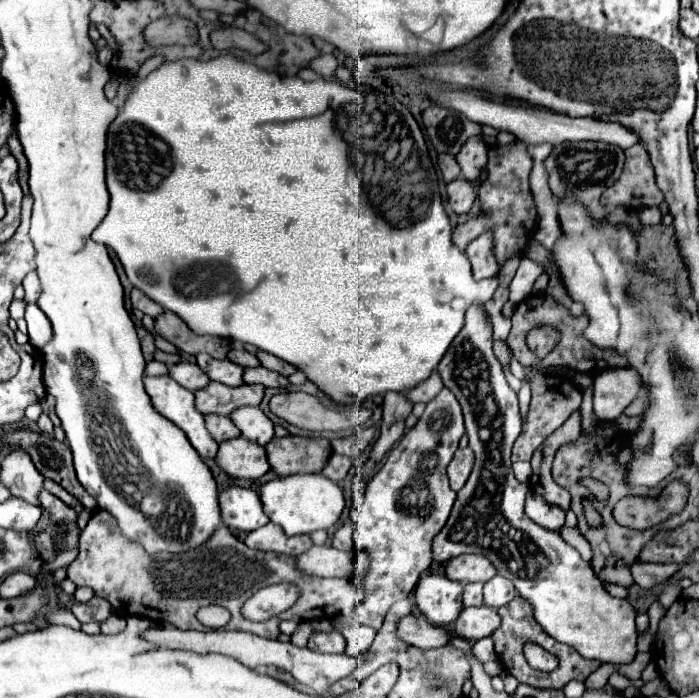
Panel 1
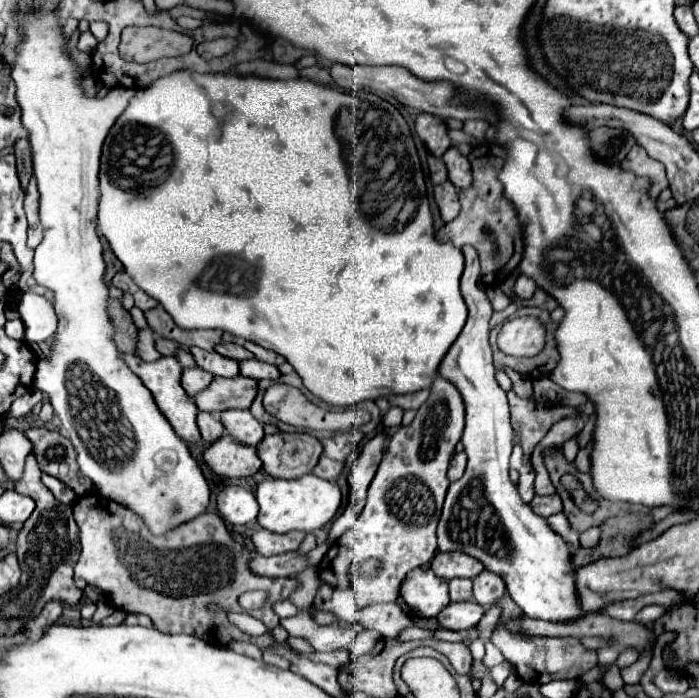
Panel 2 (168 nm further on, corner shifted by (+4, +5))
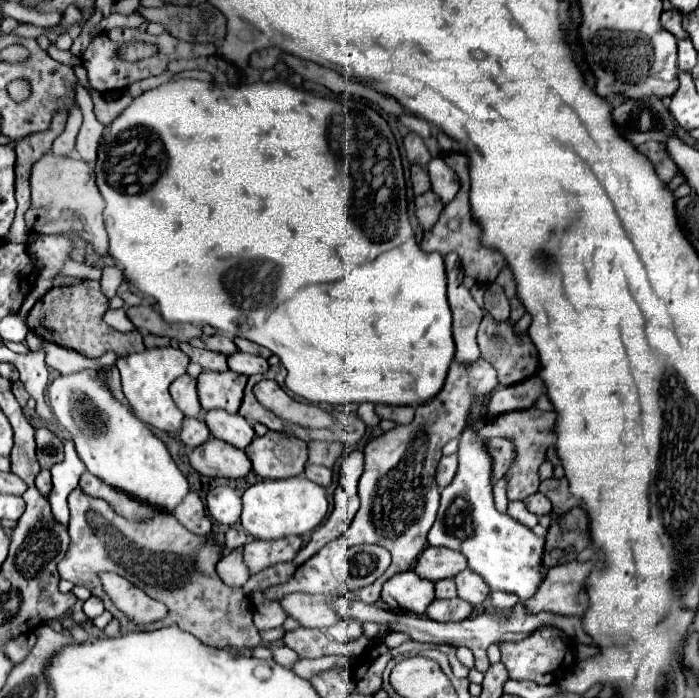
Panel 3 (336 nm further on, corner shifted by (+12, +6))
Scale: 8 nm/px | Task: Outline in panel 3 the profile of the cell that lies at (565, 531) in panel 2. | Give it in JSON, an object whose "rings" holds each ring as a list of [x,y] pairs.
{"rings":[[[510,502],[508,504],[508,516],[514,518],[514,520],[518,520],[520,524],[528,526],[530,530],[538,524],[538,516],[532,514],[532,512],[528,512],[528,508],[522,502]]]}

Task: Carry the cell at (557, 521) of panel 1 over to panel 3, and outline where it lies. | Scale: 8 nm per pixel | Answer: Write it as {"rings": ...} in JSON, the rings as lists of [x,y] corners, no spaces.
{"rings":[[[540,492],[528,496],[528,498],[524,500],[524,504],[526,504],[526,508],[528,508],[530,512],[534,512],[536,516],[544,516],[544,514],[550,514],[550,512],[552,512],[550,500],[548,500],[544,494],[540,494]]]}

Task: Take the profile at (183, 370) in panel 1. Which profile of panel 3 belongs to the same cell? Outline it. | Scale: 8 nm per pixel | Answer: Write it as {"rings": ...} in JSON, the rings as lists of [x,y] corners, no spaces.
{"rings":[[[188,374],[176,378],[170,386],[170,394],[176,402],[176,406],[180,408],[180,412],[184,416],[190,416],[190,418],[198,418],[200,414],[200,402],[198,402],[198,394],[196,394],[196,380],[190,378]]]}

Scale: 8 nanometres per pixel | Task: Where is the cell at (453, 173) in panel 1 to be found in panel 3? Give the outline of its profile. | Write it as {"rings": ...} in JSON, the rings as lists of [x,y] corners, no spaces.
{"rings":[[[412,166],[410,180],[412,180],[412,188],[414,188],[416,196],[420,196],[420,194],[430,190],[430,178],[428,178],[426,170],[420,170],[420,166]]]}

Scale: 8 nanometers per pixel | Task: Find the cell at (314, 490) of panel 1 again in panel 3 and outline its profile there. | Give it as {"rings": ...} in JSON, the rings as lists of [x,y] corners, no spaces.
{"rings":[[[294,476],[286,480],[260,480],[242,494],[242,528],[258,540],[278,540],[290,534],[302,536],[314,530],[328,512],[328,500],[322,486]]]}

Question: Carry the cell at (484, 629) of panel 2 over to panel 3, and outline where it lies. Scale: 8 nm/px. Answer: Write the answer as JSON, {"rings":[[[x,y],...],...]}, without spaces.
{"rings":[[[492,592],[492,606],[494,608],[512,608],[518,604],[518,598],[516,594],[508,594],[508,592]]]}

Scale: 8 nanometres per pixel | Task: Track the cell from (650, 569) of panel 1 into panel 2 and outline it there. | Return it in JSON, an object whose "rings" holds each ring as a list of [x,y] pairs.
{"rings":[[[592,527],[588,529],[588,531],[585,531],[580,535],[579,541],[581,546],[583,546],[584,548],[591,548],[598,544],[599,538],[600,529],[597,527]]]}

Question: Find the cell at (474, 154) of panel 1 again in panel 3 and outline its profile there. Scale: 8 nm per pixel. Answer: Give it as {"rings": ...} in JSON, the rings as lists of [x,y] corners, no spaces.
{"rings":[[[432,158],[428,162],[428,176],[430,176],[430,184],[432,184],[430,190],[436,192],[438,198],[442,198],[444,204],[448,204],[460,188],[456,174],[440,158]]]}

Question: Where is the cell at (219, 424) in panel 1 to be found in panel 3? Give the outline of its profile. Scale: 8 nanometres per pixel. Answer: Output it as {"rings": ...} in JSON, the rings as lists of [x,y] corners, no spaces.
{"rings":[[[184,418],[182,422],[182,430],[180,430],[180,440],[188,446],[188,448],[196,448],[200,444],[204,444],[210,436],[210,430],[206,428],[206,424],[198,418]]]}

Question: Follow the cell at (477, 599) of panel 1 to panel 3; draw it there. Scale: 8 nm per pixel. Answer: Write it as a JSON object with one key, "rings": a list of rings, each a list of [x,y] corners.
{"rings":[[[452,578],[438,580],[434,586],[436,586],[436,598],[456,598],[456,584]]]}

